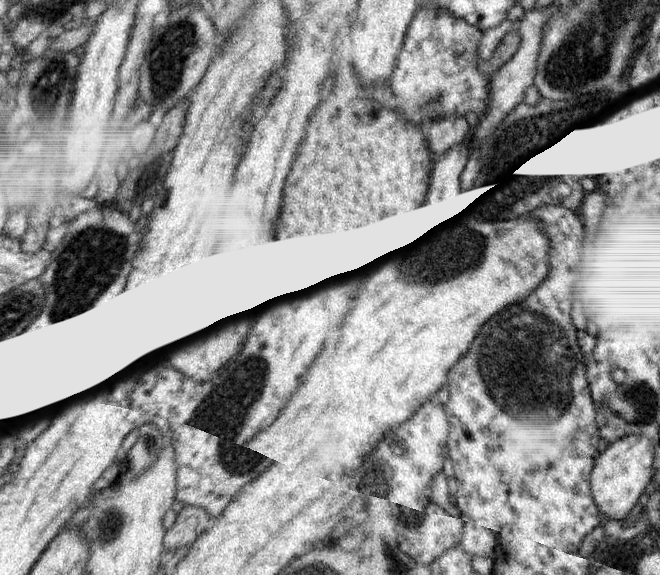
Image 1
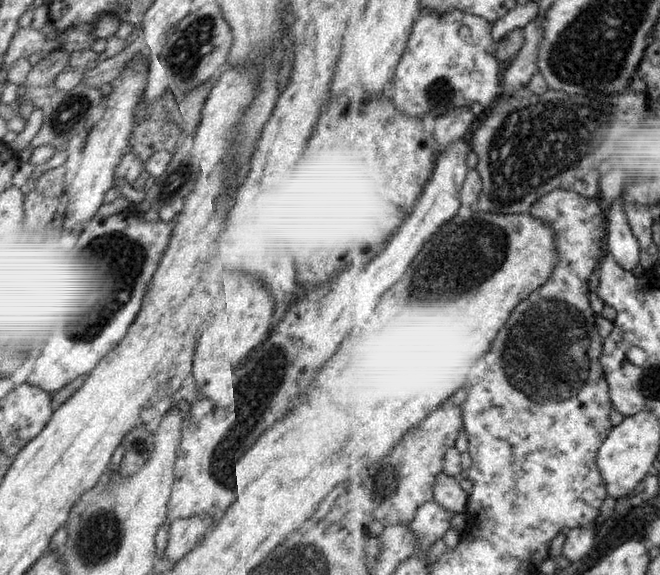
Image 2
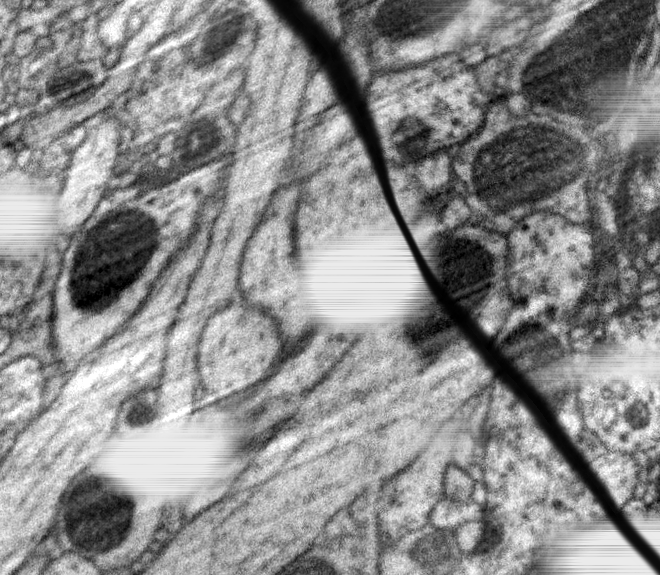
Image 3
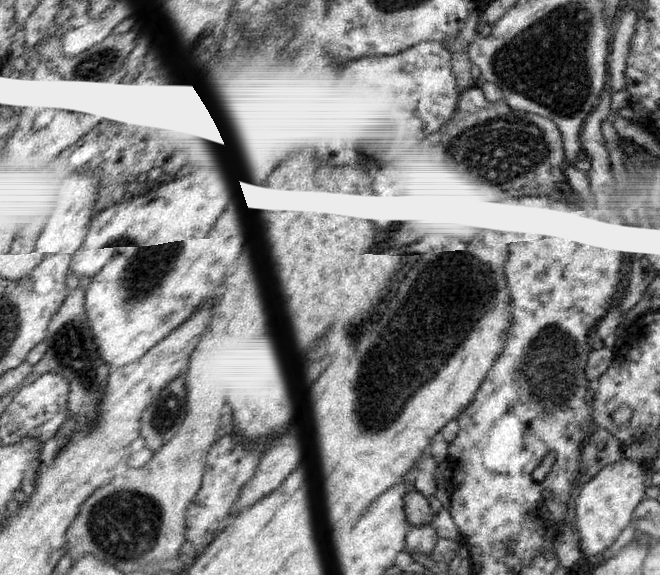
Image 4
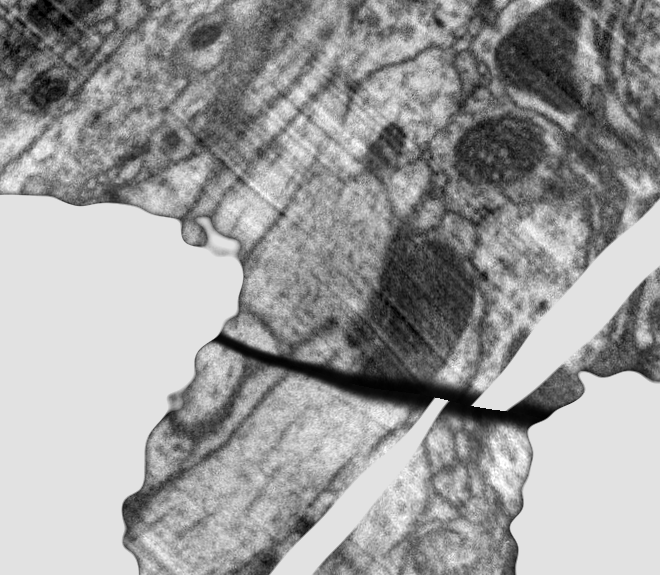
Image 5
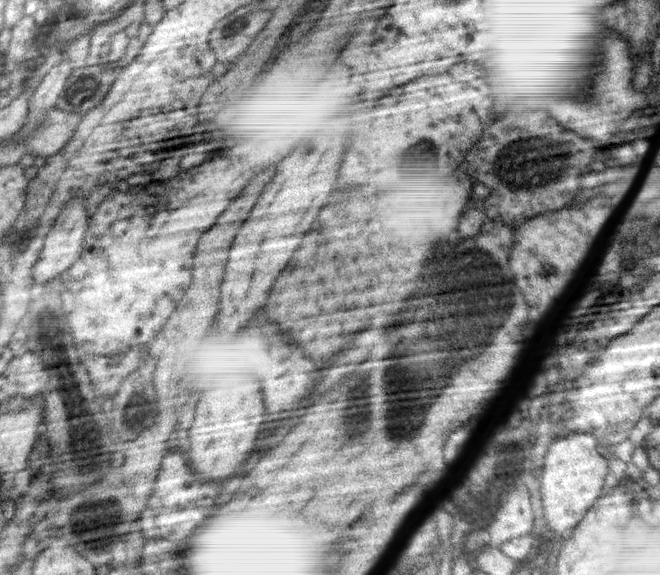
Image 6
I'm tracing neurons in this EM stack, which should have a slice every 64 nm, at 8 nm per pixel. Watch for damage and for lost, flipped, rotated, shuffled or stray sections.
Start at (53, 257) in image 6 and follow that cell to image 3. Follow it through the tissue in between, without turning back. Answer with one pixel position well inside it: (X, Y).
(91, 167)

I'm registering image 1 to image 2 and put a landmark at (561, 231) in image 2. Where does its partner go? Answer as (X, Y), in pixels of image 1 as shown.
(542, 243)

